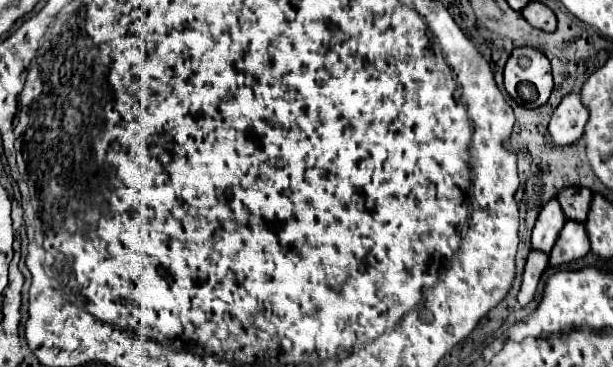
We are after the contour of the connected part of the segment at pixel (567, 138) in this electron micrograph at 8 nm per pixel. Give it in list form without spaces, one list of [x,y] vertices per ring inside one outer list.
[[[569,93],[561,99],[561,103],[555,107],[549,131],[553,135],[553,141],[557,145],[569,145],[577,141],[583,135],[585,123],[587,123],[589,111],[581,103],[581,95]]]

